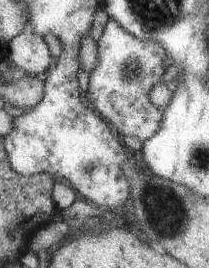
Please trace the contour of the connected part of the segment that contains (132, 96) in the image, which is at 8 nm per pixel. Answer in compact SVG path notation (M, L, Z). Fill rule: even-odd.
M112 18L107 21L96 45L97 64L90 72L87 99L103 120L115 125L115 133L120 138L131 136L147 142L159 129L163 117L163 111L150 102L149 92L159 82L166 81L172 85L171 70L163 67L166 59L163 47L159 47L159 43L135 38ZM147 105L152 105L151 109Z

